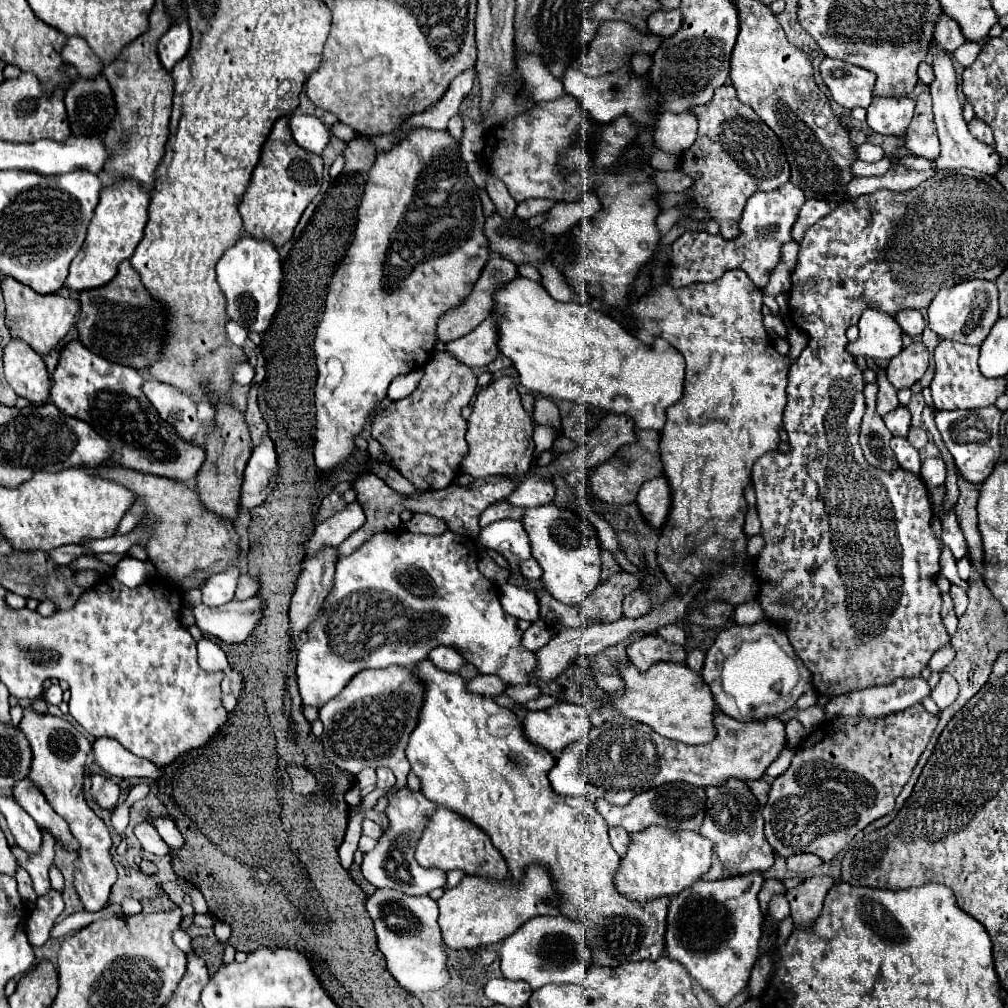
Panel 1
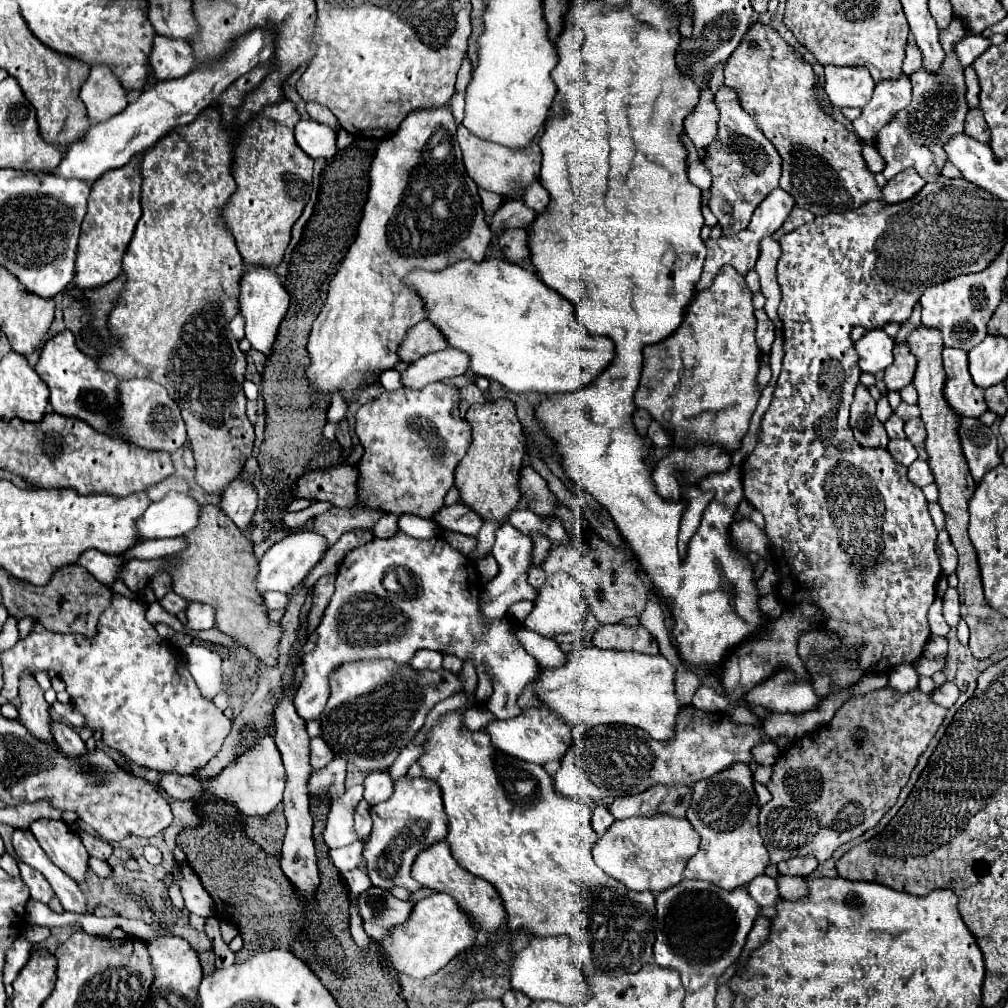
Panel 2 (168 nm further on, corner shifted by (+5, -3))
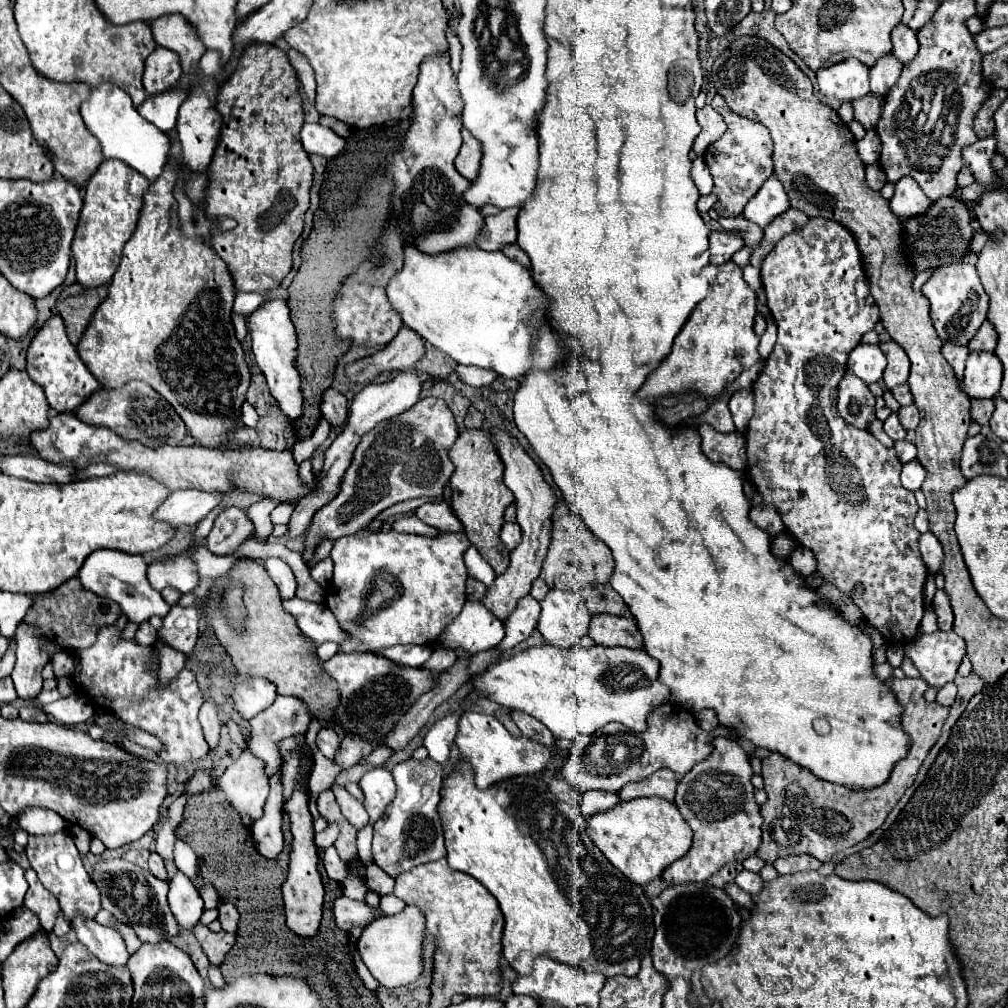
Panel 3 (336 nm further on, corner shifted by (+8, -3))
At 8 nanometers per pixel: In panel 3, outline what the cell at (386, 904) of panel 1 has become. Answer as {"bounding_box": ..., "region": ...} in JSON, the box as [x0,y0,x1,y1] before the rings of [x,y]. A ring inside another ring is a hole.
{"bounding_box":[333,898,381,932],"region":[[[337,898],[333,906],[335,922],[341,930],[349,932],[355,926],[369,926],[375,918],[381,916],[379,908],[371,908],[365,900],[351,900],[351,898]]]}

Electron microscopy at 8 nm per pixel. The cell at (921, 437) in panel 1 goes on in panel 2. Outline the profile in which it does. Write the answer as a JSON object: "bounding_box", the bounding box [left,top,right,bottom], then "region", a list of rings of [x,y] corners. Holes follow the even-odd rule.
{"bounding_box":[904,418,926,446],"region":[[[910,418],[906,420],[906,426],[904,426],[906,434],[908,434],[908,440],[916,446],[916,444],[922,444],[924,438],[926,438],[926,428],[924,428],[924,422],[920,418]]]}

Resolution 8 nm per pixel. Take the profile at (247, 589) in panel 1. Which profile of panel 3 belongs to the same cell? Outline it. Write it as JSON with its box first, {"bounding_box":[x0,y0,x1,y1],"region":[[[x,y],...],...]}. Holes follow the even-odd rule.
{"bounding_box":[265,556,297,598],"region":[[[269,556],[269,558],[265,558],[265,570],[269,572],[271,580],[277,584],[281,598],[293,598],[295,596],[297,580],[295,580],[291,566],[285,560]]]}

